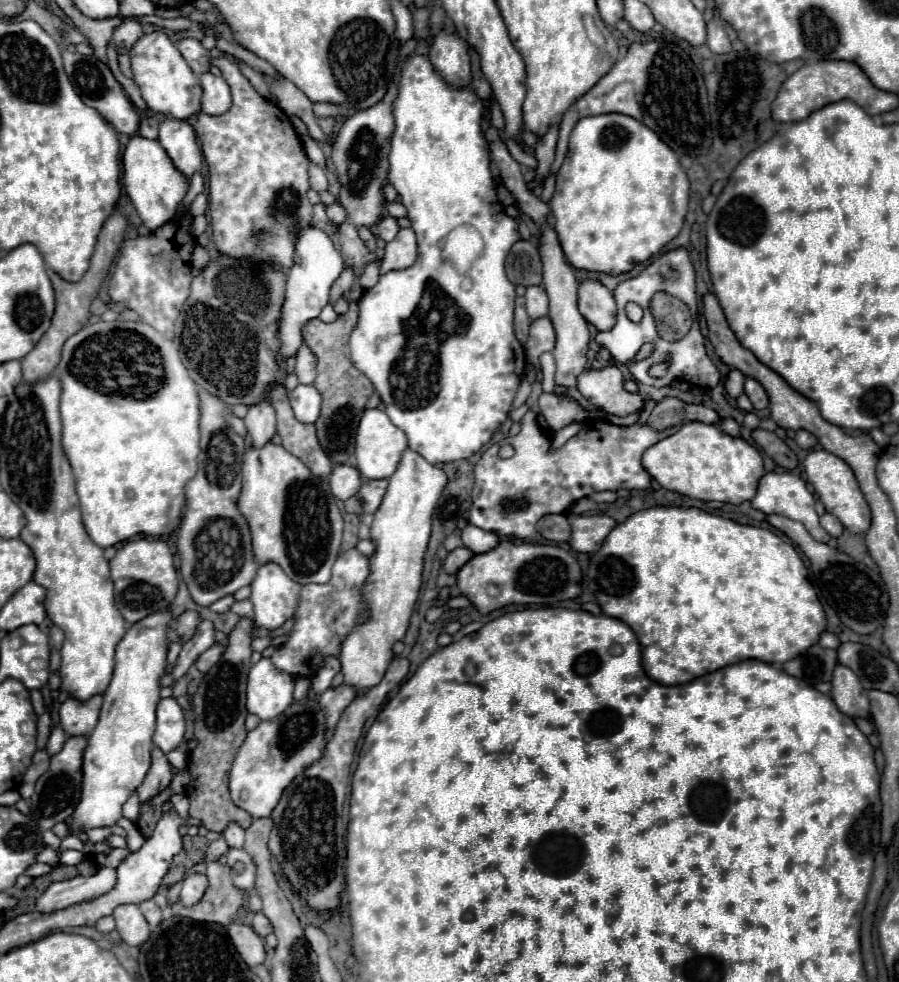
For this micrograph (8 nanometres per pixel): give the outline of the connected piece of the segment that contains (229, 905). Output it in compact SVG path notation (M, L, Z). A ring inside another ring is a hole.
M208 863L208 889L204 899L192 909L184 909L180 903L174 905L176 915L190 917L202 923L220 923L228 925L236 919L236 913L242 909L242 897L232 883L230 867L222 863Z

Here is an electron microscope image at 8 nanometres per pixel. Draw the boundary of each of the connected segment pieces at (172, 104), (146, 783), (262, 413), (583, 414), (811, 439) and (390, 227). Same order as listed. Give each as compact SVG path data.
M162 31L142 35L138 43L130 49L130 59L134 81L140 87L142 99L146 101L152 113L168 115L174 119L188 119L200 111L200 79L192 73L192 69L188 67L176 45L168 39L168 35L164 35Z
M154 747L152 749L152 767L146 773L142 785L136 789L140 803L152 799L152 795L158 795L162 789L166 789L170 785L172 777L174 777L174 773L168 763L168 757L160 749Z
M268 401L252 405L248 409L248 415L244 417L244 423L252 437L254 447L264 447L276 435L276 415Z
M542 393L538 399L540 413L546 417L548 425L554 431L560 431L562 427L574 423L574 421L586 421L590 413L578 405L578 401L570 397L558 397L552 393Z
M798 431L798 433L796 433L796 445L798 445L800 449L812 451L812 449L818 445L818 439L816 439L812 433L808 433L808 431Z
M386 215L386 217L380 219L380 223L378 223L378 237L380 237L382 241L386 241L386 243L392 241L398 231L400 231L400 227L398 227L398 221L396 221L394 217Z

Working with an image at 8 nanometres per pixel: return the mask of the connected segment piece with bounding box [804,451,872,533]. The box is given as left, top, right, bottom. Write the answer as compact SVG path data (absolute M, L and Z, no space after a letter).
M812 451L806 457L804 467L806 467L808 481L814 485L820 501L826 507L826 511L834 513L850 533L866 533L870 529L870 523L872 523L870 507L868 507L864 495L858 487L858 481L854 477L852 469L840 457L828 453L828 451Z

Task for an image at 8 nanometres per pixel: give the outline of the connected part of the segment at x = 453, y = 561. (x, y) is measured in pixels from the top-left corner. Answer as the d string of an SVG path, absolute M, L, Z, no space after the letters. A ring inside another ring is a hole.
M458 547L458 549L454 549L454 551L448 553L448 557L446 557L446 561L444 561L444 569L446 569L448 573L458 573L458 569L460 569L472 555L474 555L474 553L468 551L468 547Z

